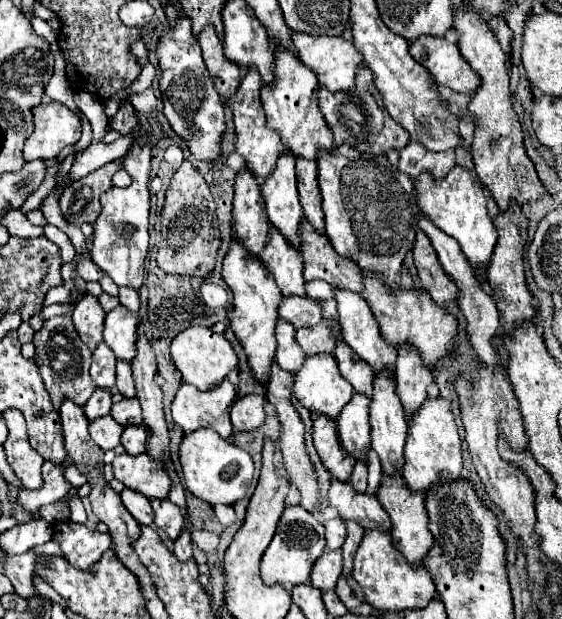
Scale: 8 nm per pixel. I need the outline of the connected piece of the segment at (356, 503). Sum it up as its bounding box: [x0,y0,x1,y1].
[329,480,389,530]

